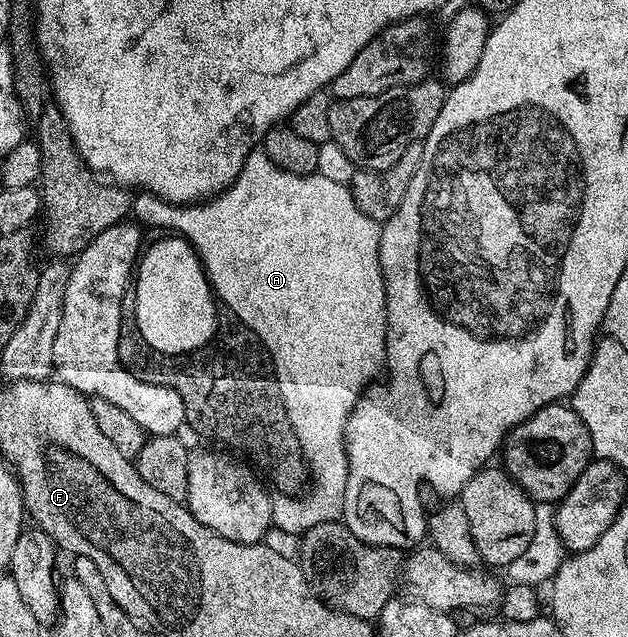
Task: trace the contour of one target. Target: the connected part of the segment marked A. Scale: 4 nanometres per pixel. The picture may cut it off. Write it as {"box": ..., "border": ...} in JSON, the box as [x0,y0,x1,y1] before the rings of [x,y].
{"box":[130,148,388,536],"border":[[[259,148],[251,151],[251,155],[245,160],[235,183],[215,197],[194,204],[176,204],[158,198],[156,194],[139,192],[132,197],[130,217],[144,227],[160,226],[163,232],[174,232],[178,237],[187,239],[195,253],[199,255],[203,270],[207,273],[207,281],[211,283],[211,289],[216,299],[222,305],[224,302],[225,305],[232,306],[237,313],[251,318],[251,322],[249,321],[250,329],[263,341],[263,345],[267,347],[267,353],[271,355],[283,407],[286,409],[289,418],[293,418],[293,424],[297,424],[297,434],[301,434],[299,444],[307,446],[304,455],[307,458],[309,471],[309,485],[304,493],[298,496],[276,493],[272,497],[272,527],[275,530],[279,529],[283,534],[302,536],[309,528],[317,528],[317,524],[340,521],[345,504],[345,484],[349,476],[349,464],[347,463],[347,453],[343,443],[345,424],[364,390],[378,379],[375,377],[382,370],[384,373],[385,367],[388,365],[387,297],[385,296],[385,280],[381,272],[381,260],[379,259],[380,223],[369,220],[369,216],[365,216],[365,212],[361,212],[361,208],[357,208],[357,204],[347,186],[337,184],[334,180],[325,180],[325,176],[316,173],[294,175],[293,172],[283,171],[270,159],[267,153]]]}

